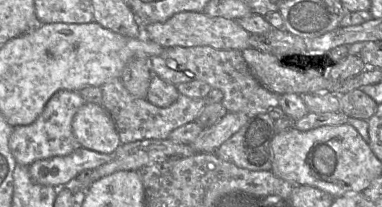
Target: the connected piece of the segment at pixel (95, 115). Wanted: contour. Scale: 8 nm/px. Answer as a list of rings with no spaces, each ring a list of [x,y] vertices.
[[[85,102],[73,118],[72,130],[81,147],[89,150],[113,154],[121,145],[112,117],[99,104]]]

